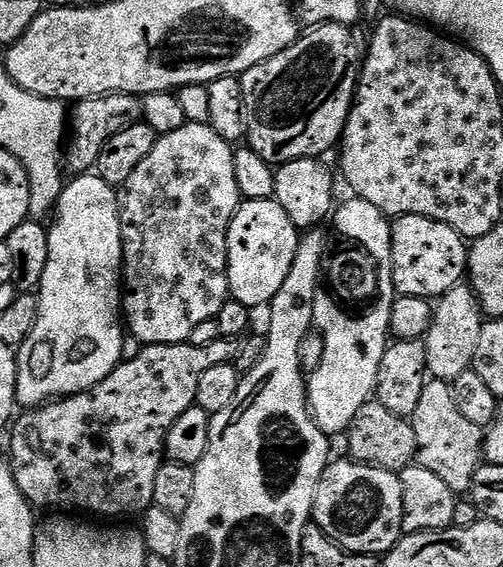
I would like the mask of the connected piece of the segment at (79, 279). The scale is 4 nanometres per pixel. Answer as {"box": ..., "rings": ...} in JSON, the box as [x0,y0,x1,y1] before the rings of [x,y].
{"box":[16,172,126,408],"rings":[[[90,172],[72,179],[73,183],[66,185],[61,191],[61,199],[57,201],[55,213],[51,218],[49,232],[49,251],[47,252],[47,272],[43,272],[43,280],[39,287],[39,316],[35,320],[35,328],[31,328],[31,336],[21,346],[16,347],[17,355],[17,402],[25,408],[36,408],[45,405],[59,398],[67,398],[71,394],[78,394],[84,390],[90,390],[95,384],[99,384],[103,379],[120,366],[122,360],[123,340],[126,338],[126,331],[123,329],[123,267],[121,257],[123,256],[123,244],[121,243],[121,221],[117,211],[118,191],[114,187],[108,186],[96,173]]]}

